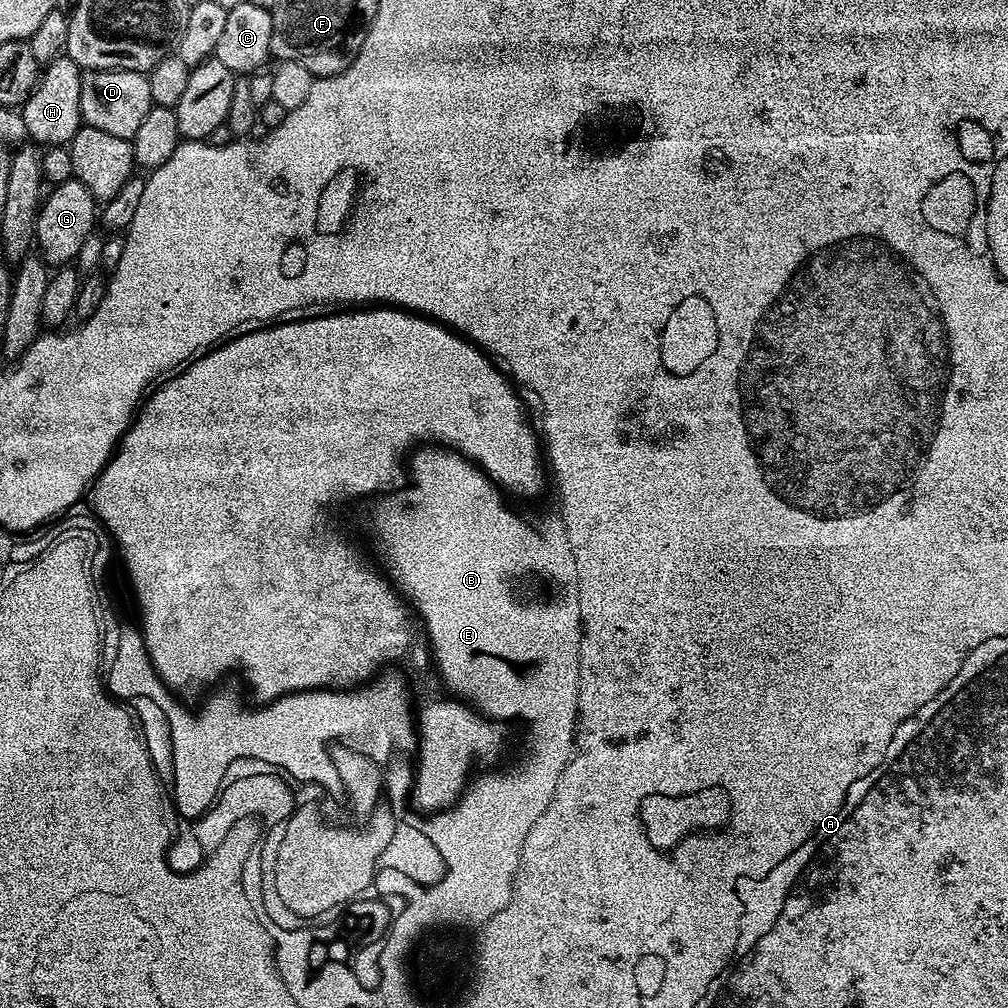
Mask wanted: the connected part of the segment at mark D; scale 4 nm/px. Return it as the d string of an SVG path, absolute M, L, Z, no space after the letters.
M94 70L85 71L80 77L80 118L89 128L104 130L106 134L114 134L114 138L126 138L131 140L134 134L138 134L138 126L142 126L146 114L150 114L153 108L150 98L150 82L143 72L131 72L130 70Z

